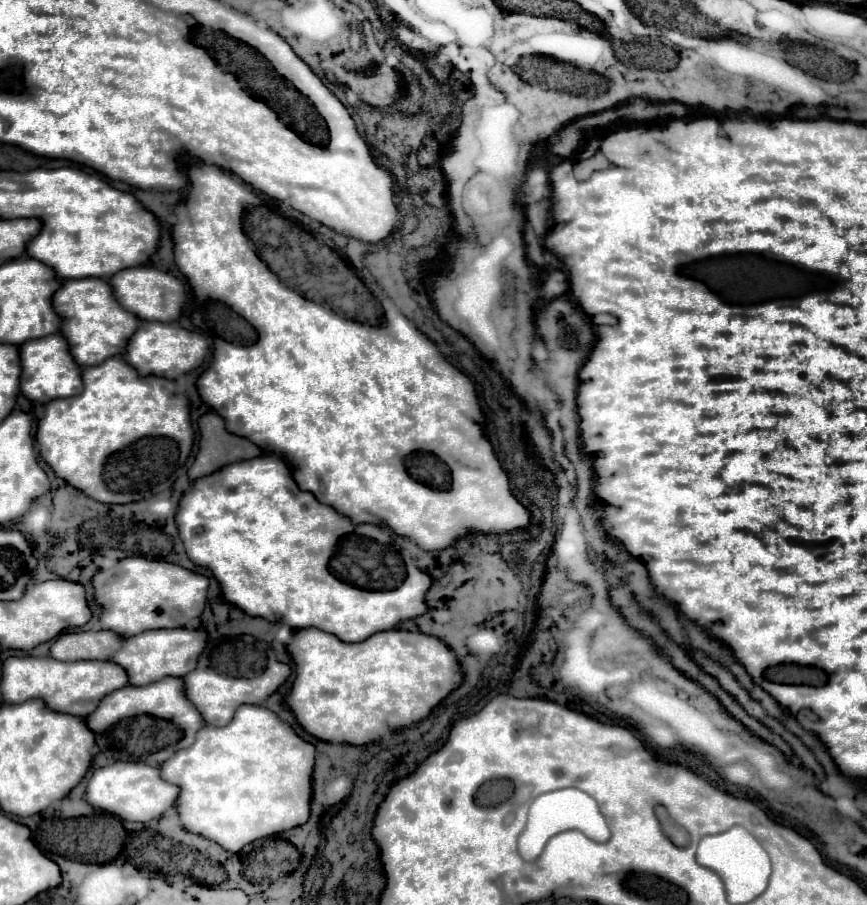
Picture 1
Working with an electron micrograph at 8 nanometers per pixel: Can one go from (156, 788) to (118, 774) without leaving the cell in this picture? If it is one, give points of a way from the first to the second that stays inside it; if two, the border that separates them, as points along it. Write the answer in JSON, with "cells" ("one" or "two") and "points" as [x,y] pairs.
{"cells":"one","points":[[154,779]]}

